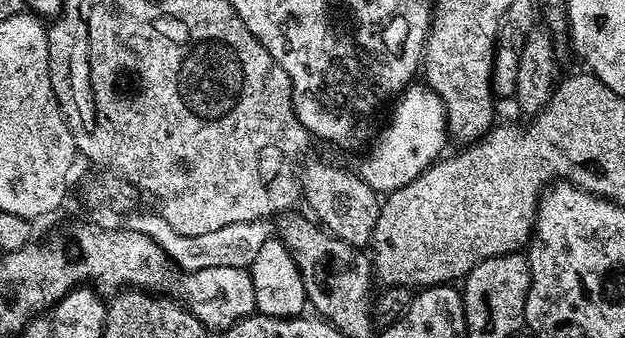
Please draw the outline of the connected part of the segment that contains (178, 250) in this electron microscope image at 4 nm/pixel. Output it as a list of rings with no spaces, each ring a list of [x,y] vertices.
[[[156,211],[131,213],[126,217],[123,225],[128,232],[145,234],[153,242],[159,243],[182,272],[206,270],[207,267],[248,268],[255,259],[257,252],[261,250],[263,243],[267,242],[273,235],[270,227],[272,224],[266,220],[228,224],[227,227],[221,227],[216,231],[209,231],[202,235],[179,235],[177,231],[170,227],[167,219],[163,219],[160,213]]]

